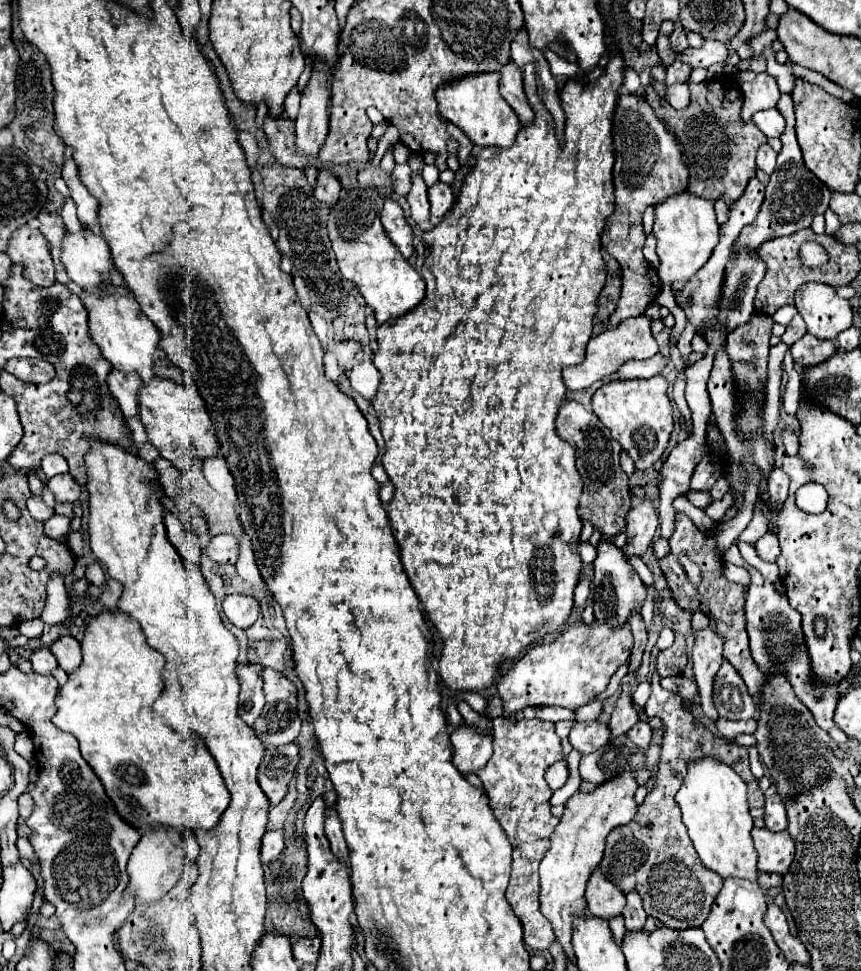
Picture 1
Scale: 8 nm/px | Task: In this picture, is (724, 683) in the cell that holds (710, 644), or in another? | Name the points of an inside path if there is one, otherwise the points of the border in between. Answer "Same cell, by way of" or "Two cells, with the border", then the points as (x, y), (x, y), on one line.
Two cells, with the border (720, 717), (712, 701), (712, 691), (714, 679), (720, 670), (724, 657)

